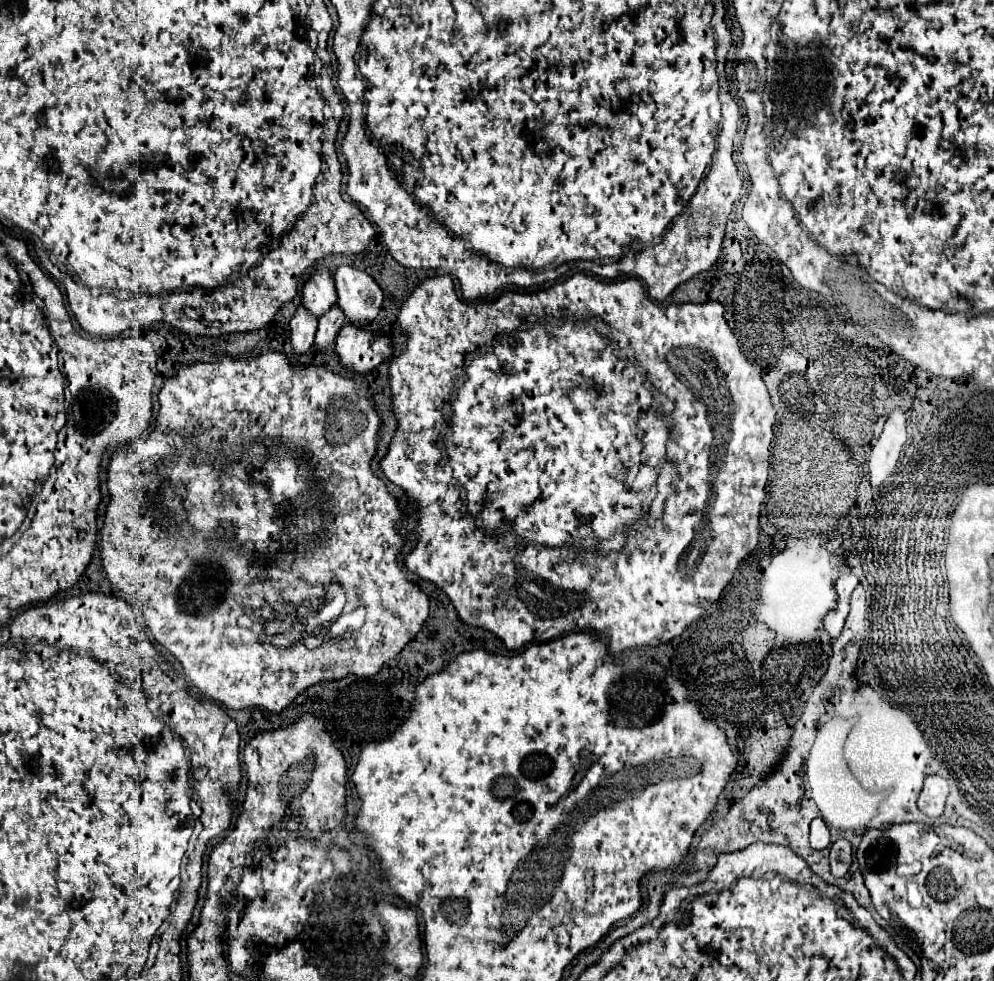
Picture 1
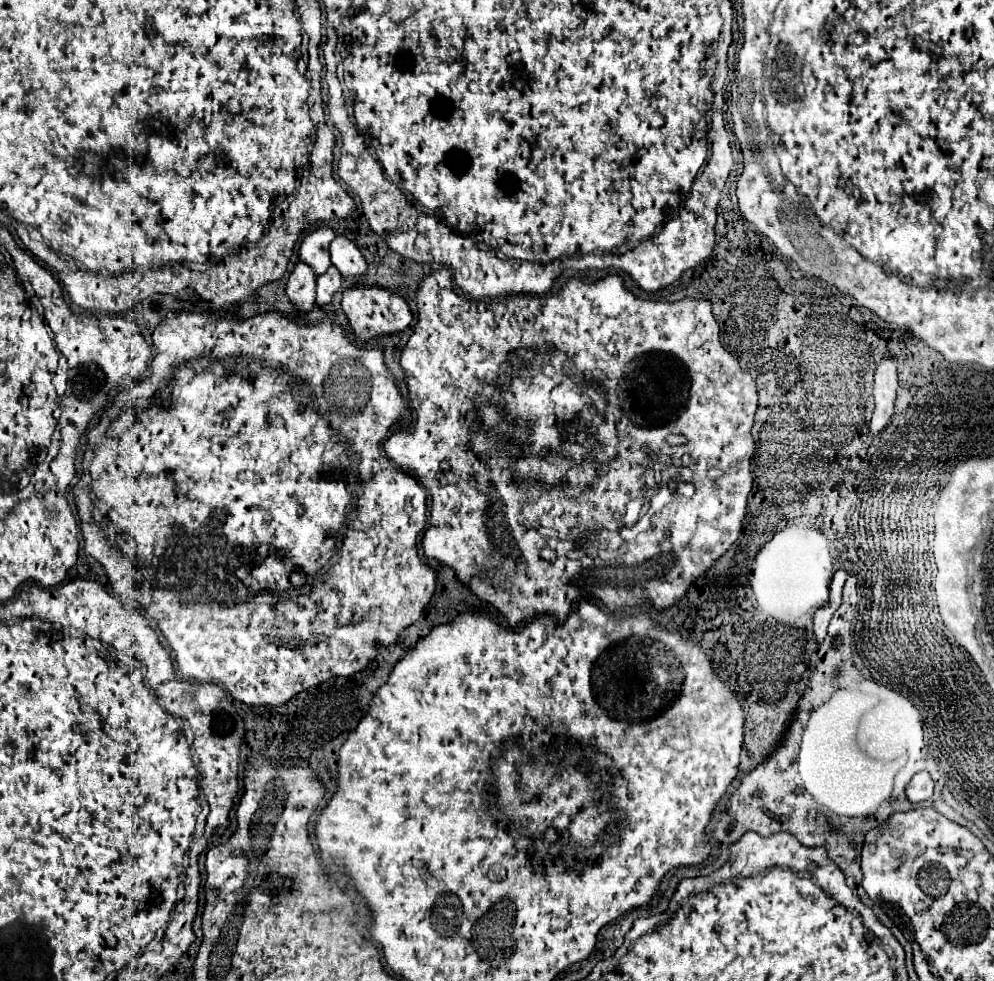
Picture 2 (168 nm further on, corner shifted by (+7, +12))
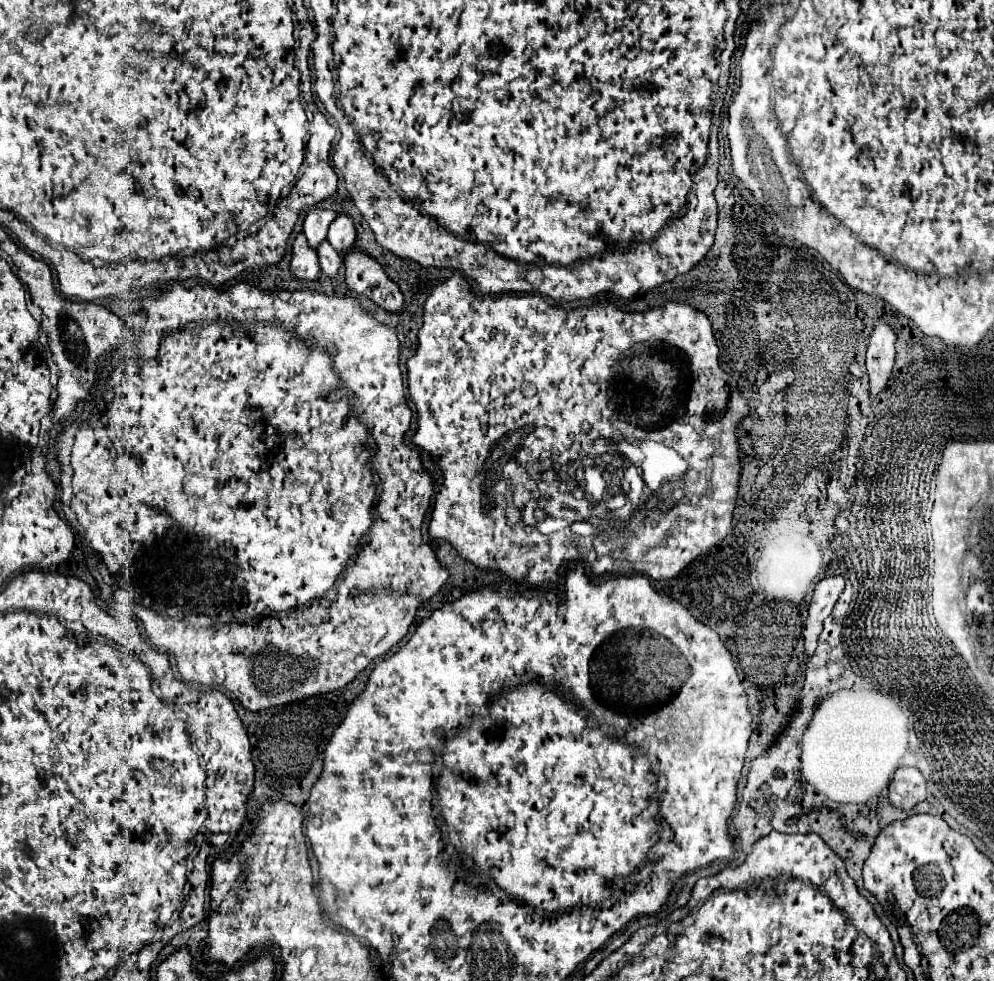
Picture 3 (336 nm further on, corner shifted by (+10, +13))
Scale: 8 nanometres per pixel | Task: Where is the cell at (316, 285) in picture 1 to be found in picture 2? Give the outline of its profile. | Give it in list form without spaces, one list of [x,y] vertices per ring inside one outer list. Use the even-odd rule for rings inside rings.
[[[320,226],[312,230],[300,244],[300,260],[314,268],[316,274],[322,274],[330,268],[330,242],[336,238],[334,228]]]

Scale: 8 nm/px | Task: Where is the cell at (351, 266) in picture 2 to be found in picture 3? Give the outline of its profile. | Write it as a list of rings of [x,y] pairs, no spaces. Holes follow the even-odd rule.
[[[337,215],[337,219],[329,227],[329,237],[327,239],[337,253],[345,255],[345,251],[349,251],[355,243],[355,227],[353,227],[351,217]]]

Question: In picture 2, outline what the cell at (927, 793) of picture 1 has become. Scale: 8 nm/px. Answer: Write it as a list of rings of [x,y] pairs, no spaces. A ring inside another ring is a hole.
[[[918,772],[912,776],[912,780],[908,782],[906,786],[906,798],[914,804],[918,802],[924,802],[932,796],[932,790],[934,790],[934,782],[930,778],[928,772]]]

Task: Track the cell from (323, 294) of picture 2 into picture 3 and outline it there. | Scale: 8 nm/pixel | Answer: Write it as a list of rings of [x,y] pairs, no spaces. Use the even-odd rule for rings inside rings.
[[[329,243],[321,245],[321,249],[317,249],[317,255],[319,255],[321,273],[323,273],[325,277],[331,277],[331,279],[333,279],[333,277],[337,275],[337,271],[339,271],[341,263],[343,263],[341,255],[339,255],[335,249],[331,249]]]

